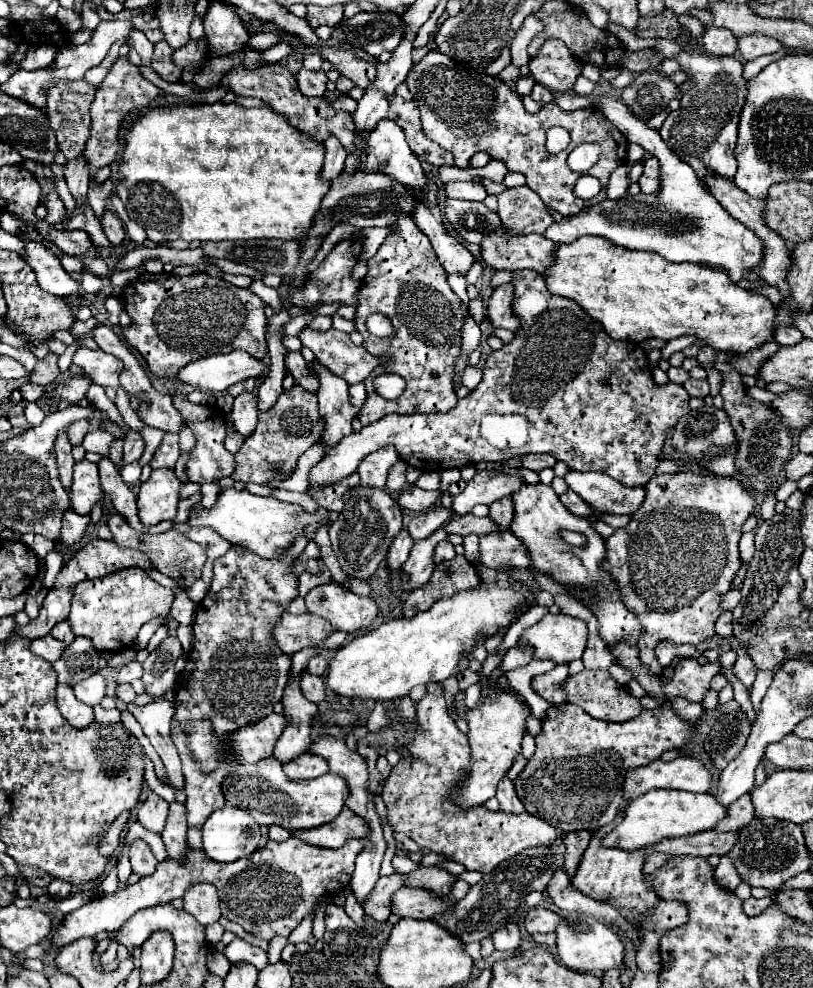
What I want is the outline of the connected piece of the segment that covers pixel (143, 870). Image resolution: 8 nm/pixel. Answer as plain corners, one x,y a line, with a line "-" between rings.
136,840
130,850
130,862
132,862
132,870
142,874
142,876
148,876
148,874
154,874
156,866
158,866
158,860
154,858
150,846
144,842
144,840

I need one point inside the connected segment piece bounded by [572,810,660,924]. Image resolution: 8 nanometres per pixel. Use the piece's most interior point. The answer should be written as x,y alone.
613,875

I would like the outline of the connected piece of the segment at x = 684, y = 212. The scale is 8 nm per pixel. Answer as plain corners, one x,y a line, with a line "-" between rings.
600,96
594,100
594,104
614,126
618,126
628,142
640,144
648,154
658,158
662,174
660,188
654,194
622,196
618,200
606,198
600,204
590,206
588,212
580,212
578,216
556,222
554,226
550,226
550,230
546,230
544,236
556,244
572,244
580,236
594,234
608,238
628,250
662,254
670,262
696,262
726,268
728,276
734,282
740,282
740,278
754,272
754,268
764,260
762,240
742,222
726,214
722,204
714,200
696,172
686,162
682,162
678,154
674,154
674,150
666,146
658,130
648,128
642,120
632,116
630,110
626,110
626,104
616,96

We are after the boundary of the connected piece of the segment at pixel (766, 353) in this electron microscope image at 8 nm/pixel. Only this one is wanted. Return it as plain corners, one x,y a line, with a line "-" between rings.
772,340
772,342
768,342
768,344
762,346
762,348
756,348
756,350
752,350
752,352
740,354
740,358
734,362
734,368
740,368
740,372
758,378
762,364
764,364
766,360
770,360
770,358
778,352
778,348
780,348
780,344

